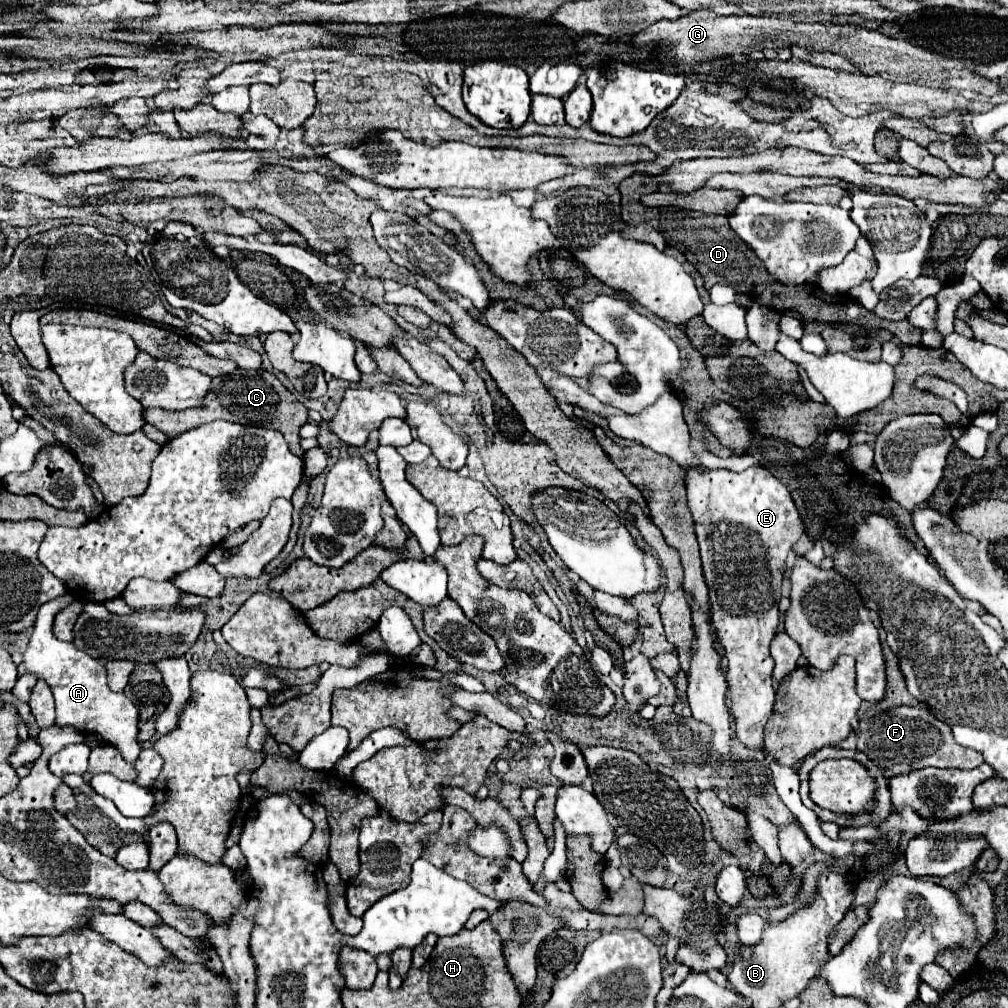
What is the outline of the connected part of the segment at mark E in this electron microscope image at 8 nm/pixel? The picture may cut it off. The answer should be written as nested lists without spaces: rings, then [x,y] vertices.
[[[753,466],[745,472],[731,470],[687,470],[687,498],[695,522],[695,534],[701,548],[703,574],[709,588],[709,616],[713,632],[725,650],[727,658],[727,700],[735,716],[737,738],[747,748],[763,748],[763,728],[773,712],[773,658],[769,644],[777,634],[779,624],[779,598],[783,584],[783,564],[791,546],[805,532],[803,520],[785,484],[781,484],[767,468]]]

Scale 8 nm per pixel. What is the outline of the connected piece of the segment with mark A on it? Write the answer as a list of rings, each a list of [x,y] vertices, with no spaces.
[[[65,594],[39,608],[39,614],[33,626],[35,630],[23,654],[21,668],[27,672],[35,672],[39,678],[43,678],[49,684],[55,696],[57,726],[73,726],[73,728],[79,728],[83,734],[97,734],[109,744],[113,744],[115,748],[119,748],[121,756],[133,764],[141,752],[141,746],[137,744],[137,732],[139,732],[137,708],[131,704],[131,700],[125,694],[117,694],[109,690],[107,672],[95,658],[75,648],[75,644],[61,642],[53,636],[51,626],[55,616],[63,608],[67,608],[71,602],[73,602],[73,596]]]

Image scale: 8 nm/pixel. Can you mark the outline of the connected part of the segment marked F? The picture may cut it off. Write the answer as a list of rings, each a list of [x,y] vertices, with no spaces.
[[[895,706],[875,718],[861,718],[855,736],[859,752],[877,762],[881,770],[891,770],[895,774],[907,774],[927,766],[973,770],[983,764],[983,756],[977,750],[959,746],[945,722],[931,716],[929,710],[917,706]]]

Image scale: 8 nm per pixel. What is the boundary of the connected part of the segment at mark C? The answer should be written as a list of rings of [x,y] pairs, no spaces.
[[[237,368],[233,374],[217,376],[211,380],[211,388],[207,396],[203,398],[201,406],[171,412],[165,408],[147,408],[143,412],[145,422],[157,426],[161,432],[165,432],[169,438],[179,436],[181,432],[187,432],[195,426],[201,426],[205,422],[213,420],[227,420],[227,422],[239,422],[239,424],[255,424],[261,428],[273,428],[279,430],[291,452],[297,456],[303,456],[303,450],[299,446],[299,428],[307,422],[307,408],[295,400],[295,396],[267,370],[241,370]]]

